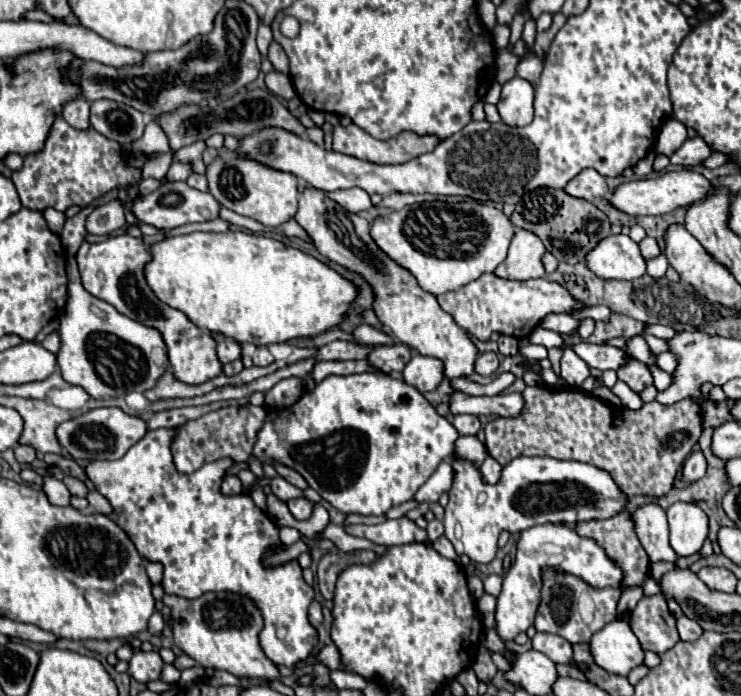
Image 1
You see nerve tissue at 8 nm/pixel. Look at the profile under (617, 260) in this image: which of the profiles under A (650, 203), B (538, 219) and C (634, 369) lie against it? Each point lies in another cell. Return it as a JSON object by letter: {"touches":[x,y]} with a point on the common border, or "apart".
{"A":"apart","B":{"touches":[596,246]},"C":"apart"}

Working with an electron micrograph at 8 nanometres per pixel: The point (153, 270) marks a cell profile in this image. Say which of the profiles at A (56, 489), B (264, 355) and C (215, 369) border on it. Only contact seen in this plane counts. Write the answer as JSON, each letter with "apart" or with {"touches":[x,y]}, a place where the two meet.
{"A":"apart","B":{"touches":[259,345]},"C":{"touches":[167,303]}}

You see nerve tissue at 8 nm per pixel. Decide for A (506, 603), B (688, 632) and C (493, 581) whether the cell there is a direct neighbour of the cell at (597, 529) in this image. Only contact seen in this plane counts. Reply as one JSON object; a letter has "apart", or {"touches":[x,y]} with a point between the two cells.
{"A":{"touches":[606,553]},"B":"apart","C":"apart"}

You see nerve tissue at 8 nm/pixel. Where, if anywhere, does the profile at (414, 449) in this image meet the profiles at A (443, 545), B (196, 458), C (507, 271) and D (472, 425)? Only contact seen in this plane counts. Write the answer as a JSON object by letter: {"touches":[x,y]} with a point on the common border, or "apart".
{"A":"apart","B":{"touches":[258,431]},"C":"apart","D":{"touches":[454,427]}}

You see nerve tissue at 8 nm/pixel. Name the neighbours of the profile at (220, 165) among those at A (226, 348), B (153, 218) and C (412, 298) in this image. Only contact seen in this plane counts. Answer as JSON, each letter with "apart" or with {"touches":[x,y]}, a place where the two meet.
{"A":"apart","B":{"touches":[216,199]},"C":{"touches":[297,204]}}

